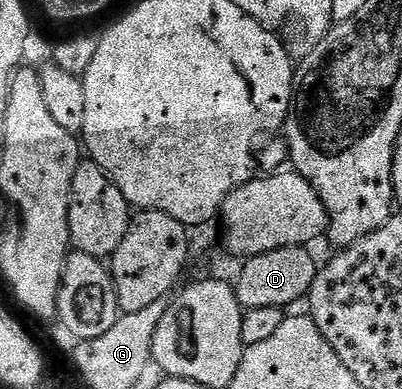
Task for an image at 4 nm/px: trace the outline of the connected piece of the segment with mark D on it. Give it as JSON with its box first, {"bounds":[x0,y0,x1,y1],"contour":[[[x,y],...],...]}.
{"bounds":[233,247,317,309],"contour":[[[286,247],[269,253],[252,255],[246,260],[247,263],[239,271],[239,280],[234,280],[233,286],[235,296],[244,309],[269,309],[270,307],[290,308],[290,303],[306,300],[307,294],[311,292],[311,286],[317,274],[317,262],[310,255],[307,247]]]}

